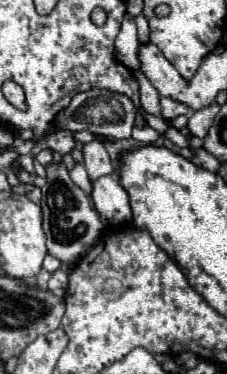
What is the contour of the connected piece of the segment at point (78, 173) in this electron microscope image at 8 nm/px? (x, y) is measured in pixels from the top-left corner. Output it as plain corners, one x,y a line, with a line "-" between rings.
76,163
76,165
74,165
74,169
70,171
70,177
72,177
72,181
92,199
92,183
90,183
90,179
88,179
86,169
84,169
82,163

